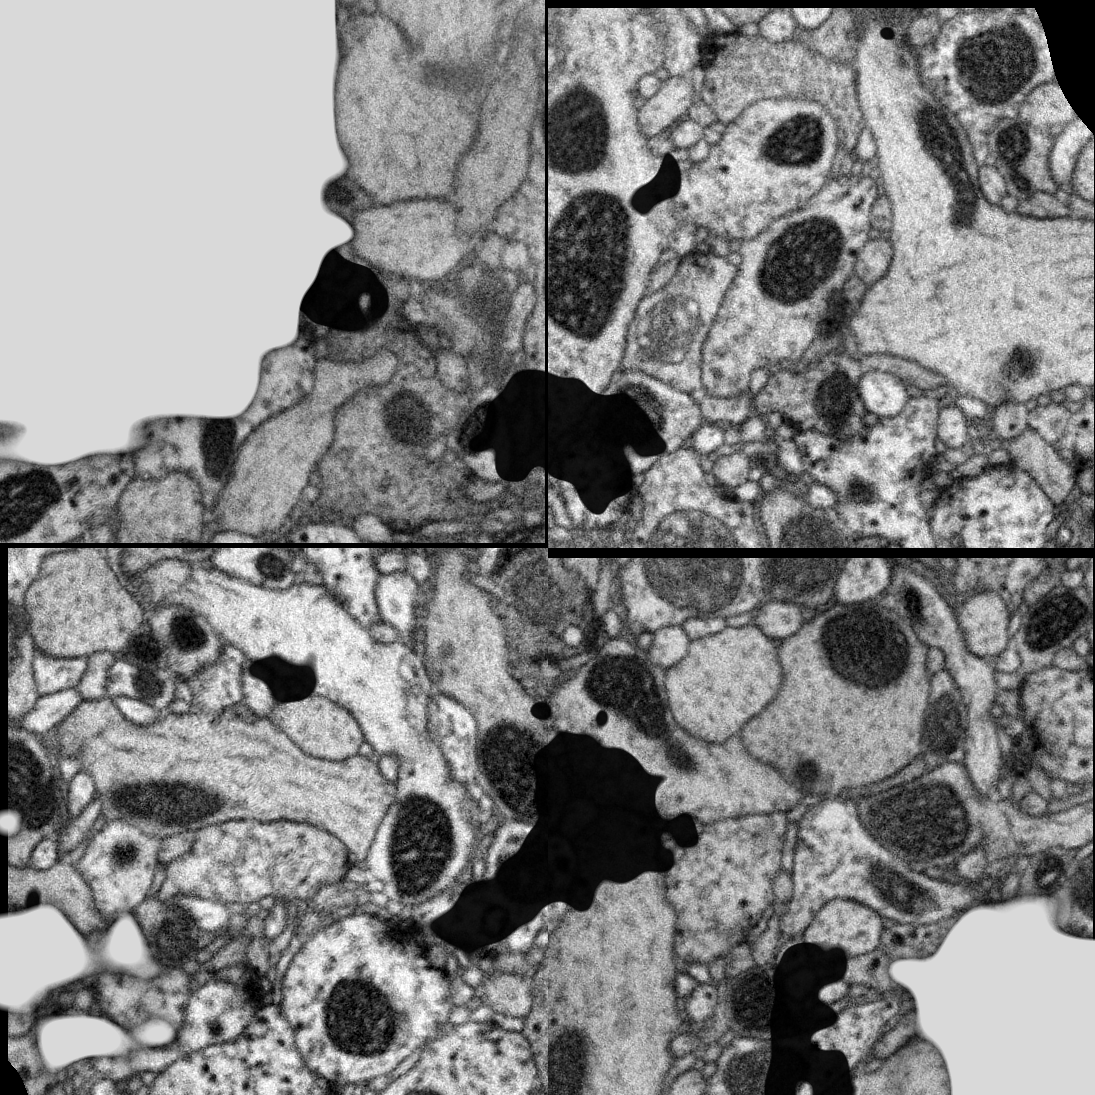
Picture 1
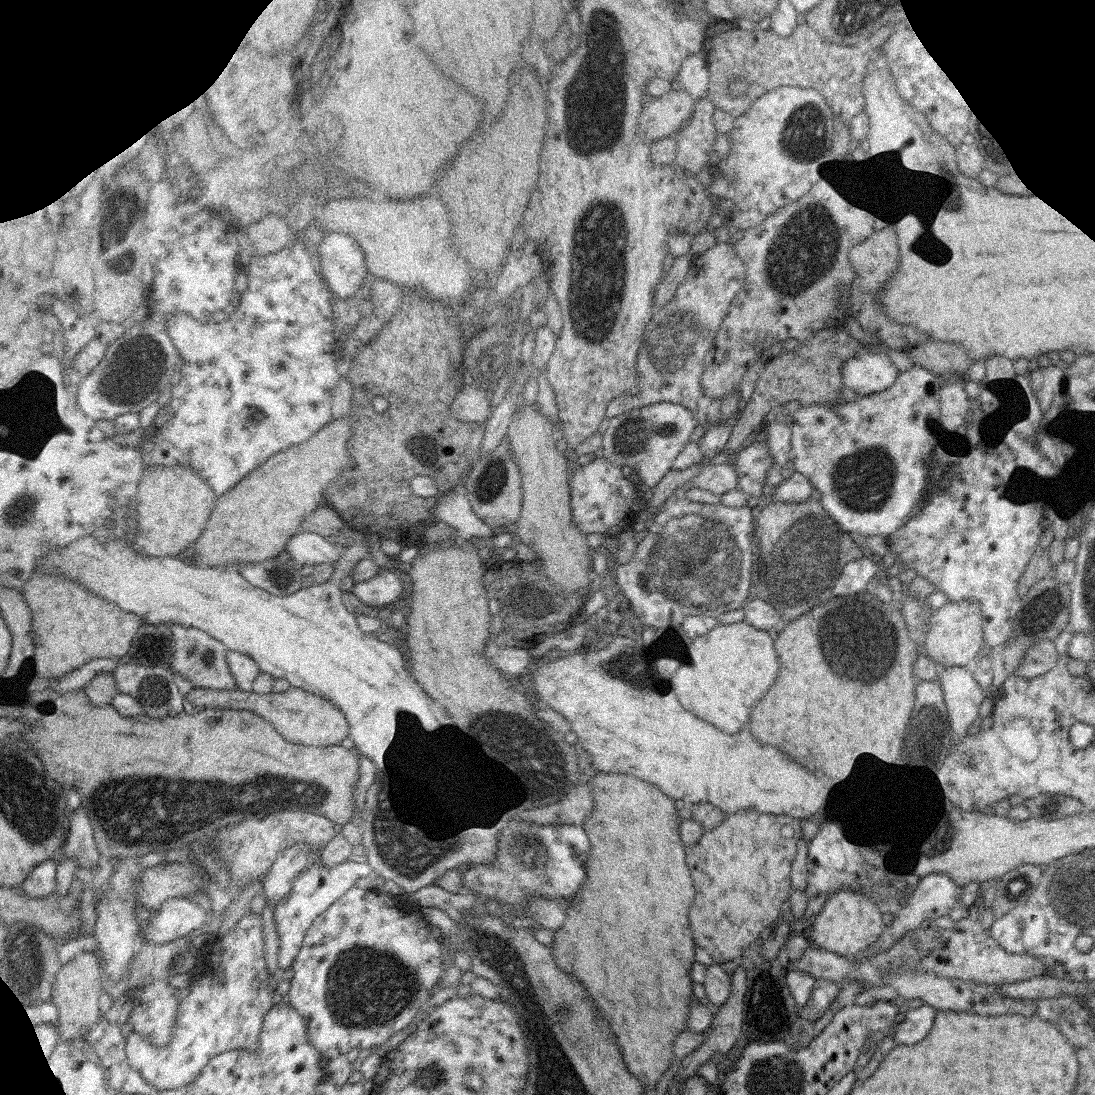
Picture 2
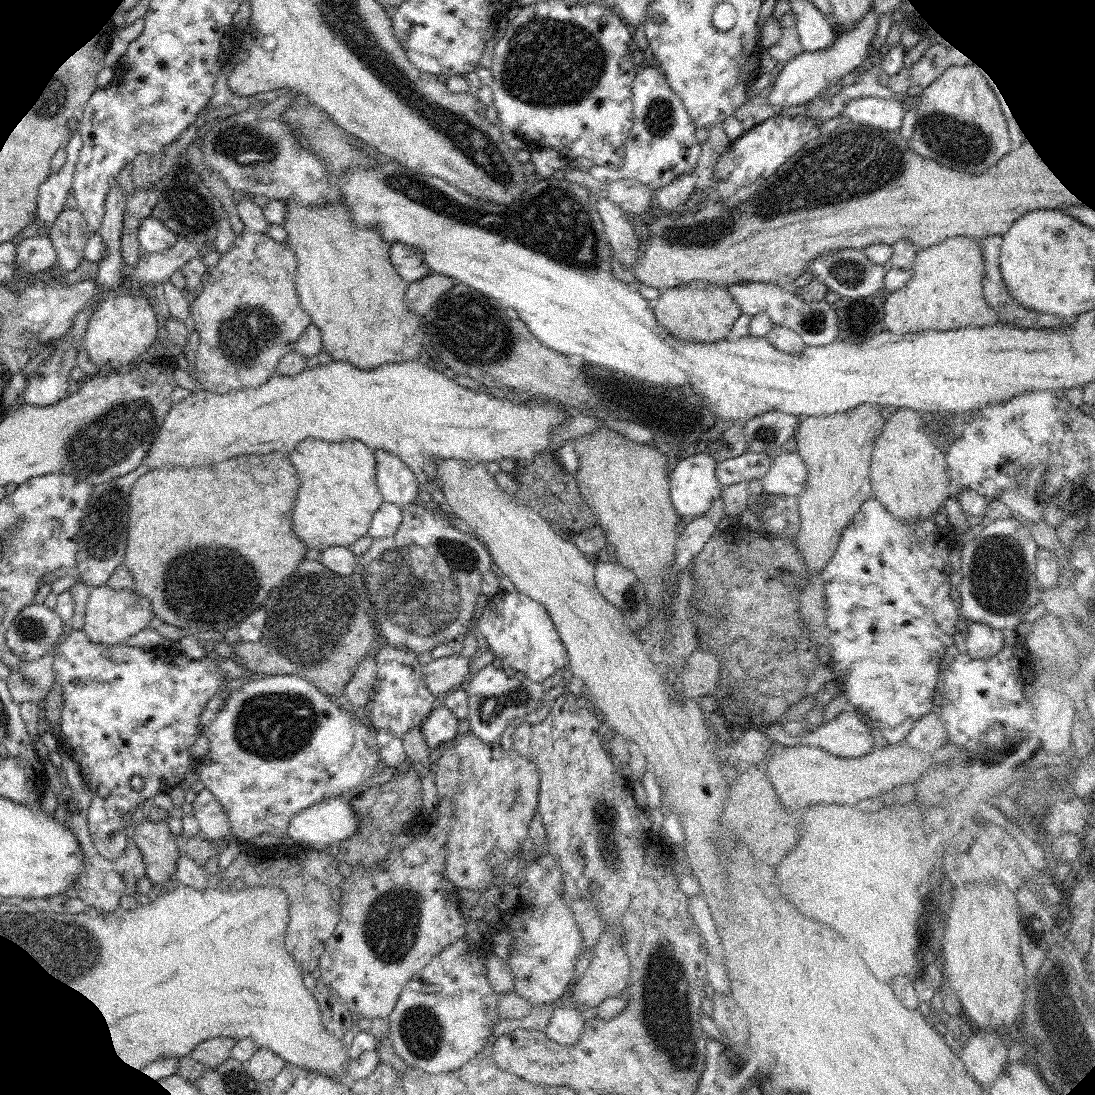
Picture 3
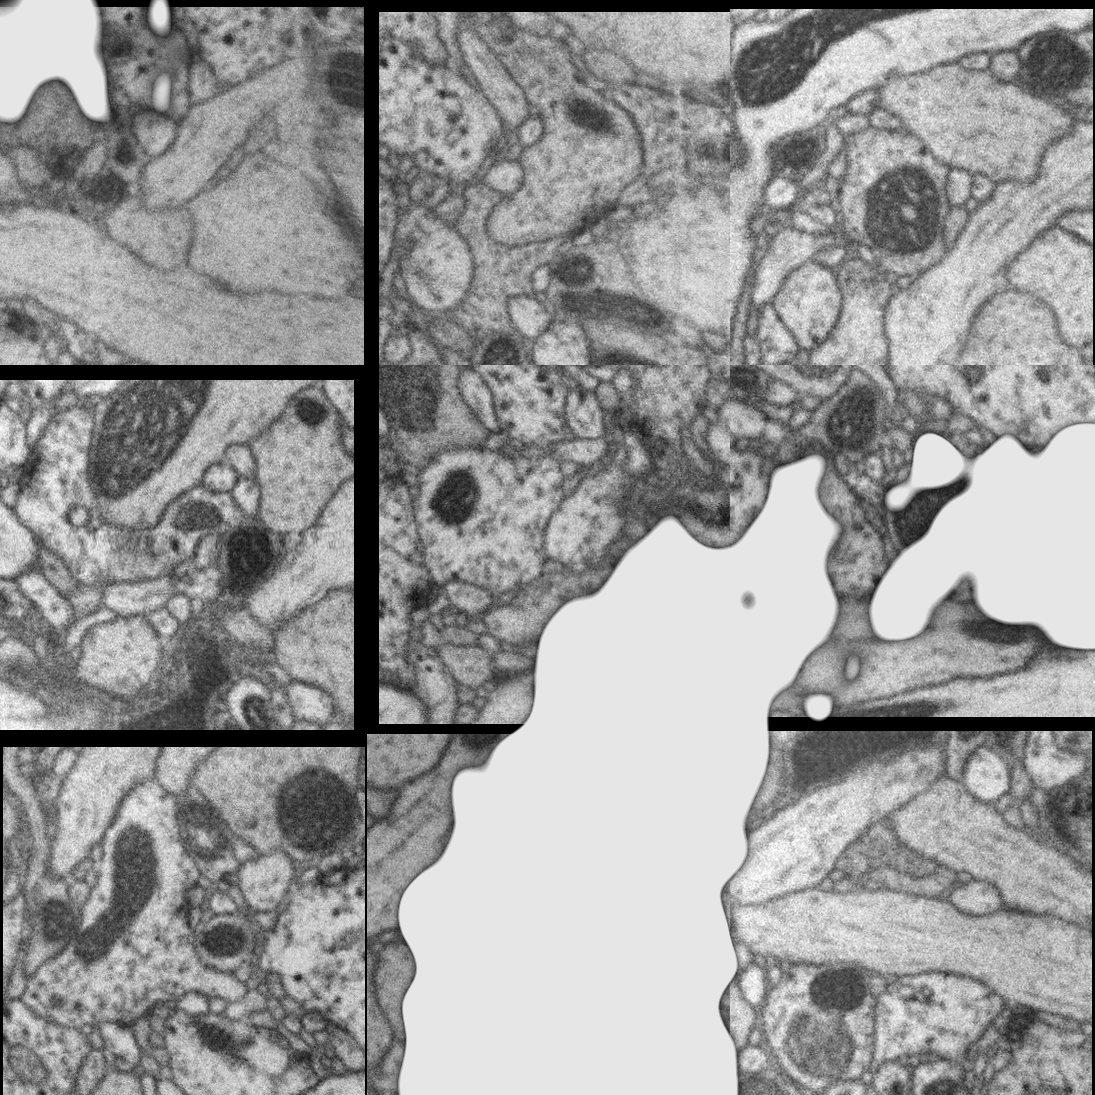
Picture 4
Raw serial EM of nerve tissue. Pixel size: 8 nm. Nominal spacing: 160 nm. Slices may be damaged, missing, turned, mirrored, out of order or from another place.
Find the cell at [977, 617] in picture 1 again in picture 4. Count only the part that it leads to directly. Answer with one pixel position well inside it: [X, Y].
[264, 882]

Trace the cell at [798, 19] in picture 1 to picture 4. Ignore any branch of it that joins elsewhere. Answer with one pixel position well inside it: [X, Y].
[561, 355]

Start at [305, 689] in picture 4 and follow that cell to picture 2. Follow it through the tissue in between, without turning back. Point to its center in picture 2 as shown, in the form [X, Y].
[305, 548]

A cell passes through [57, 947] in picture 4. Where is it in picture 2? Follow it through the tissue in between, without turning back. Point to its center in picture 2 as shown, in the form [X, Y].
[1048, 805]

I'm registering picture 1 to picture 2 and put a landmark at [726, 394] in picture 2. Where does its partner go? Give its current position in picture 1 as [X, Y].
[731, 389]

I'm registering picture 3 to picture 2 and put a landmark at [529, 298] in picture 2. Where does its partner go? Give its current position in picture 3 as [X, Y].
[666, 787]

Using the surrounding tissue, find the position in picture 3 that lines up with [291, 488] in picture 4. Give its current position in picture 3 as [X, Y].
[915, 295]

